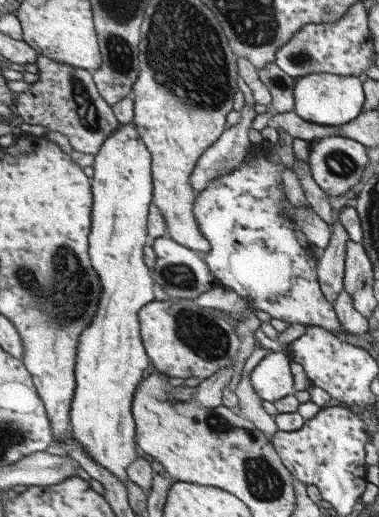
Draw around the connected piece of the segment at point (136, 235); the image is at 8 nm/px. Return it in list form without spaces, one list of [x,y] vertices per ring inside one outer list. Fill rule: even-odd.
[[[135,122],[130,124],[123,124],[124,126],[104,143],[103,150],[97,155],[97,161],[94,166],[94,192],[95,192],[95,210],[93,216],[94,220],[94,232],[92,232],[92,258],[94,258],[95,269],[101,276],[101,283],[103,284],[103,299],[99,308],[99,314],[96,315],[94,322],[91,327],[83,333],[83,337],[79,349],[79,363],[77,368],[77,380],[78,388],[76,390],[76,399],[74,405],[72,405],[72,422],[74,424],[74,435],[84,446],[87,447],[87,451],[92,458],[98,460],[98,463],[104,465],[104,467],[110,469],[118,479],[122,479],[125,483],[131,480],[128,469],[139,460],[140,450],[138,450],[138,432],[137,432],[137,420],[133,408],[135,407],[135,397],[139,391],[140,383],[146,378],[146,370],[150,368],[150,364],[153,364],[151,356],[148,354],[147,346],[143,340],[143,332],[141,331],[141,318],[140,313],[148,303],[156,301],[156,279],[152,275],[153,270],[147,263],[147,245],[152,243],[151,232],[149,226],[151,226],[151,207],[155,204],[155,173],[154,173],[154,162],[155,158],[152,154],[151,149],[145,143],[143,136],[140,135],[140,130]]]

